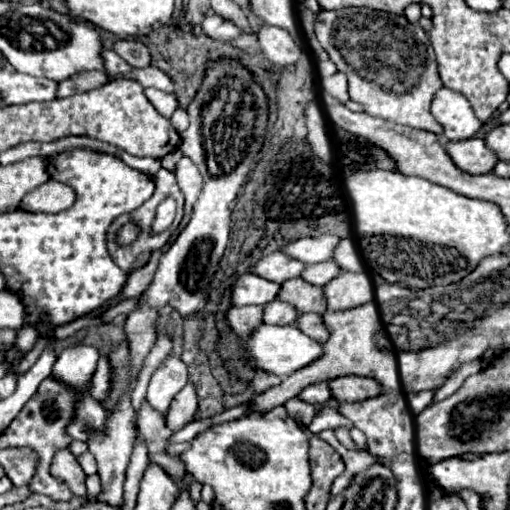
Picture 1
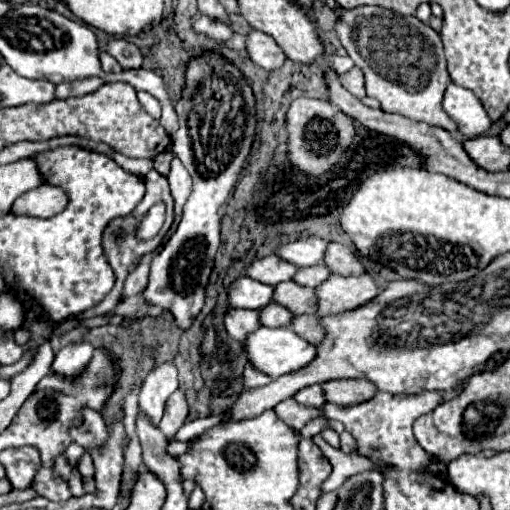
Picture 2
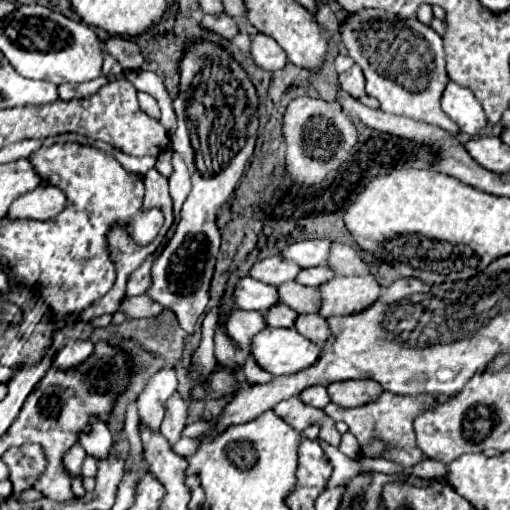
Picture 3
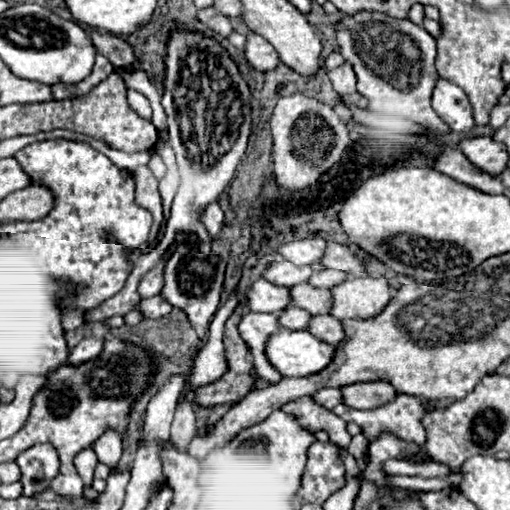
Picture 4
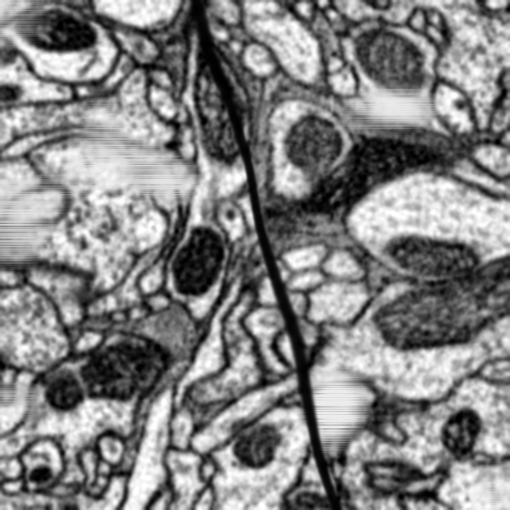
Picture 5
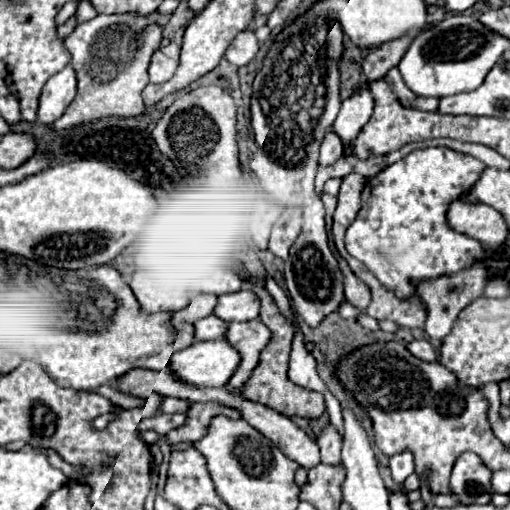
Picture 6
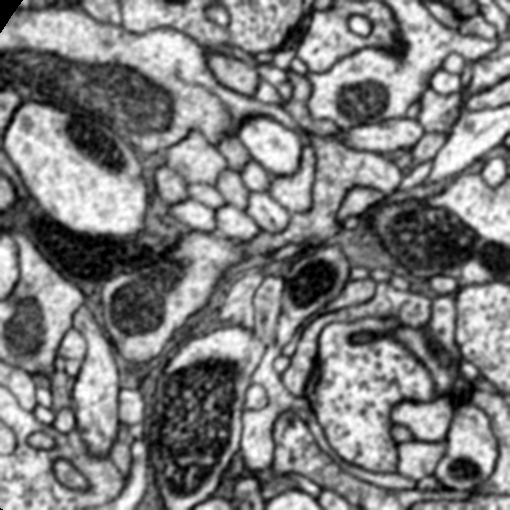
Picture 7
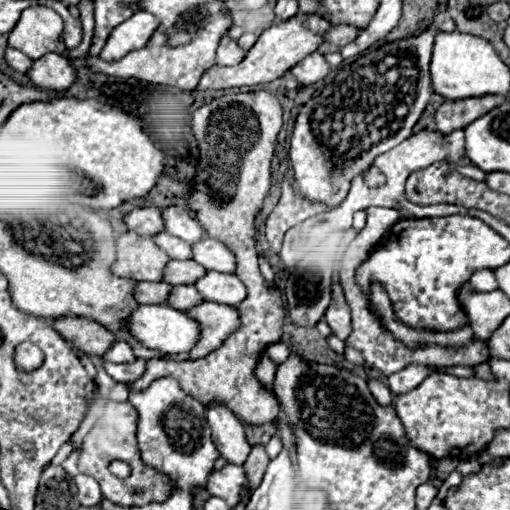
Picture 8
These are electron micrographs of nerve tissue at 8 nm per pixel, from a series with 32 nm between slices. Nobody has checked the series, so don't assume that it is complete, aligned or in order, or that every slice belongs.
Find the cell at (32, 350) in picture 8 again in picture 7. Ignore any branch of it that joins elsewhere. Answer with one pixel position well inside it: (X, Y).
(221, 17)

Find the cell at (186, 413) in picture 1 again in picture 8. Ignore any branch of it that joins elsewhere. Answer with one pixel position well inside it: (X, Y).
(254, 465)

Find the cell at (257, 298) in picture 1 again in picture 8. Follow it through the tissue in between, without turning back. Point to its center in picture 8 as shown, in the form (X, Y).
(227, 289)

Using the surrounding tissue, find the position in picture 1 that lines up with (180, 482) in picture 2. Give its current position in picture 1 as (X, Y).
(189, 480)

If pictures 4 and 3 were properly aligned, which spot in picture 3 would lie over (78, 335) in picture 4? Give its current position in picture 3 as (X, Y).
(69, 333)

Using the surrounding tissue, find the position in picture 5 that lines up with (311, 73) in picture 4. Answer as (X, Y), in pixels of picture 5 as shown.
(310, 78)

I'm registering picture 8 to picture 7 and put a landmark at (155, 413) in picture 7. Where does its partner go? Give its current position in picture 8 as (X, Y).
(331, 84)

